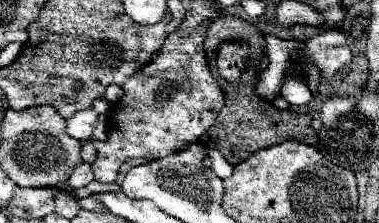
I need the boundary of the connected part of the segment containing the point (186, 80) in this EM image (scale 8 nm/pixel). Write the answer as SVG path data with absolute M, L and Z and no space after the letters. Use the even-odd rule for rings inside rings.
M202 24L186 38L172 32L166 38L166 42L162 44L158 58L152 60L150 64L146 64L142 70L138 70L134 76L130 76L122 84L124 96L116 104L112 104L110 114L108 114L108 138L104 142L98 142L98 140L92 142L96 148L96 162L92 164L96 180L116 182L122 164L132 160L132 158L158 160L158 158L164 158L168 154L180 152L188 144L198 142L198 138L214 124L214 120L218 118L218 114L224 106L224 94L218 88L216 80L212 78L206 56L204 56L202 42L206 38L206 30L208 30L208 24Z

